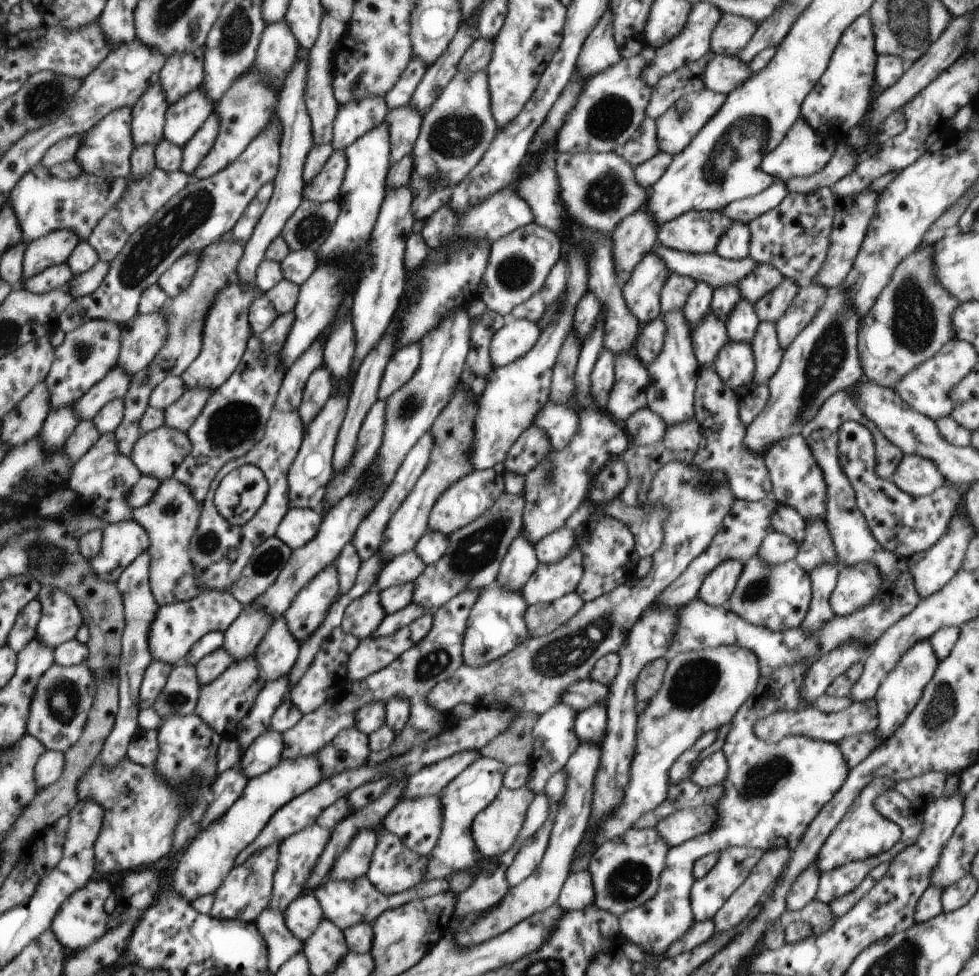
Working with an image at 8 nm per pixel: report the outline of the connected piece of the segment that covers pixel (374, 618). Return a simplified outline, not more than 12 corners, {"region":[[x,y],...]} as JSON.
{"region":[[374,587],[350,602],[340,626],[361,641],[385,616]]}

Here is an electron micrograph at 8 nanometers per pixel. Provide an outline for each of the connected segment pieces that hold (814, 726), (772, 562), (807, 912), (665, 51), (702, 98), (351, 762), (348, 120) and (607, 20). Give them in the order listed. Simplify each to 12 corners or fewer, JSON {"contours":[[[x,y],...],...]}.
{"contours":[[[877,699],[835,713],[808,706],[754,723],[764,742],[841,740],[876,730]],[[774,530],[757,555],[768,567],[795,558],[792,537]],[[818,899],[802,910],[785,911],[781,920],[810,923],[816,934],[834,926],[831,908]],[[694,3],[682,32],[655,49],[643,75],[664,75],[702,58],[725,14]],[[702,89],[655,119],[661,152],[677,155],[727,95]],[[354,726],[314,755],[323,779],[365,765],[369,736]],[[384,97],[339,105],[334,151],[385,122]],[[613,12],[586,37],[577,75],[588,80],[620,59]]]}

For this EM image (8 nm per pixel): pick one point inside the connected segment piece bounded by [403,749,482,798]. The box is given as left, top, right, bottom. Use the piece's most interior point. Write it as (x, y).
(431, 780)

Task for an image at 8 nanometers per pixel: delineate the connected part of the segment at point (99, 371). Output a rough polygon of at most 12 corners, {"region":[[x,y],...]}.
{"region":[[86,319],[55,348],[51,408],[117,366],[123,324]]}

